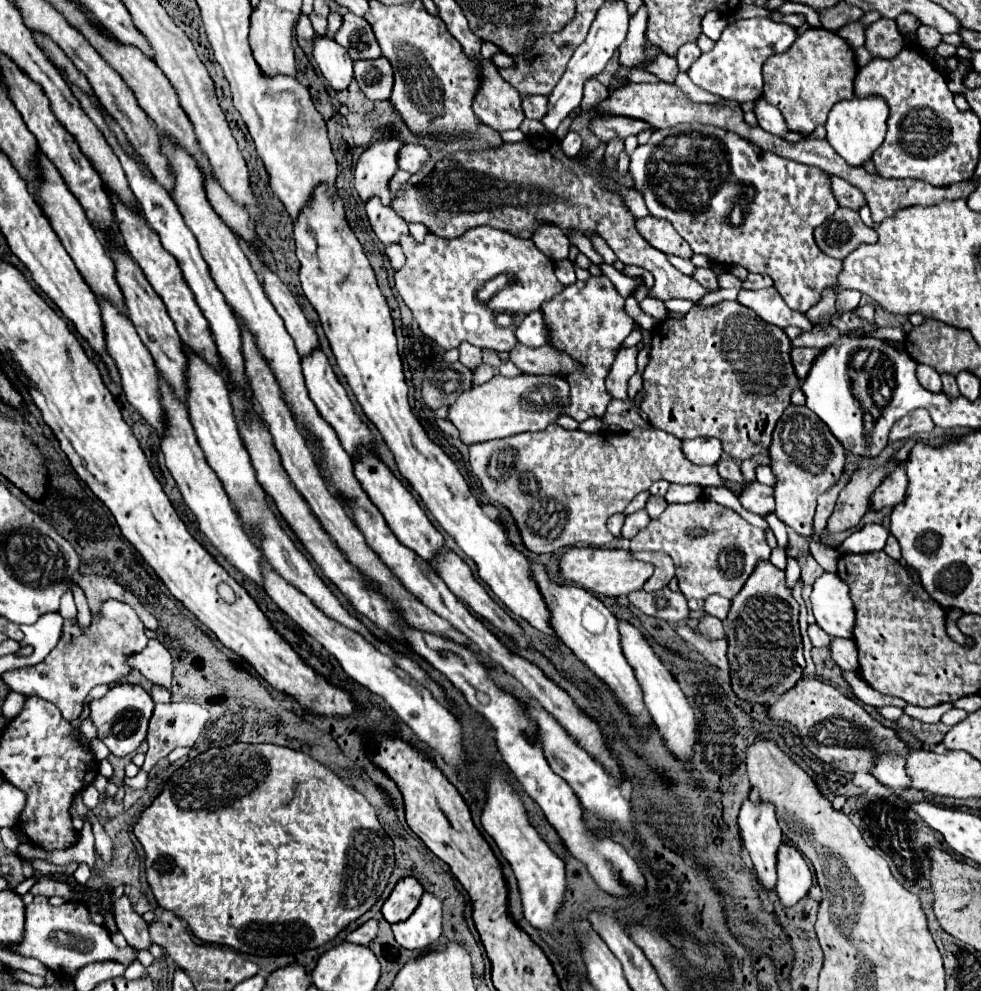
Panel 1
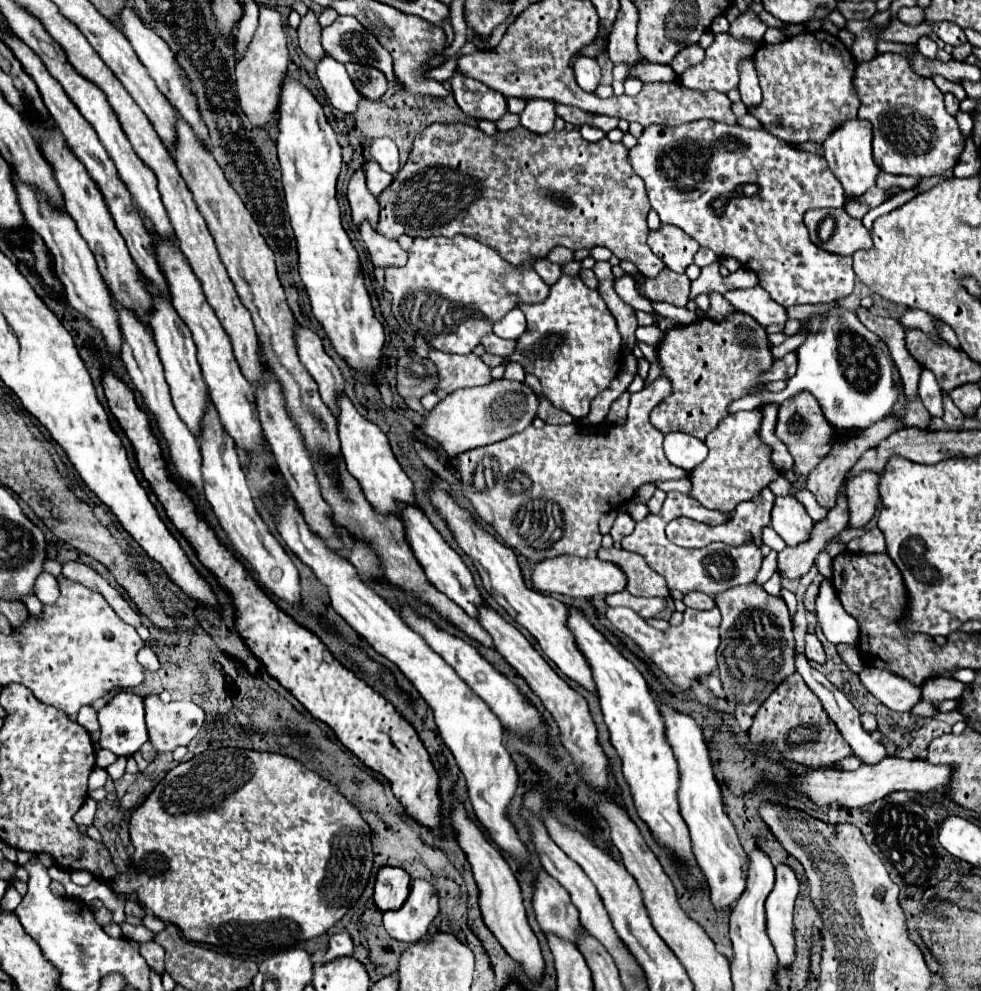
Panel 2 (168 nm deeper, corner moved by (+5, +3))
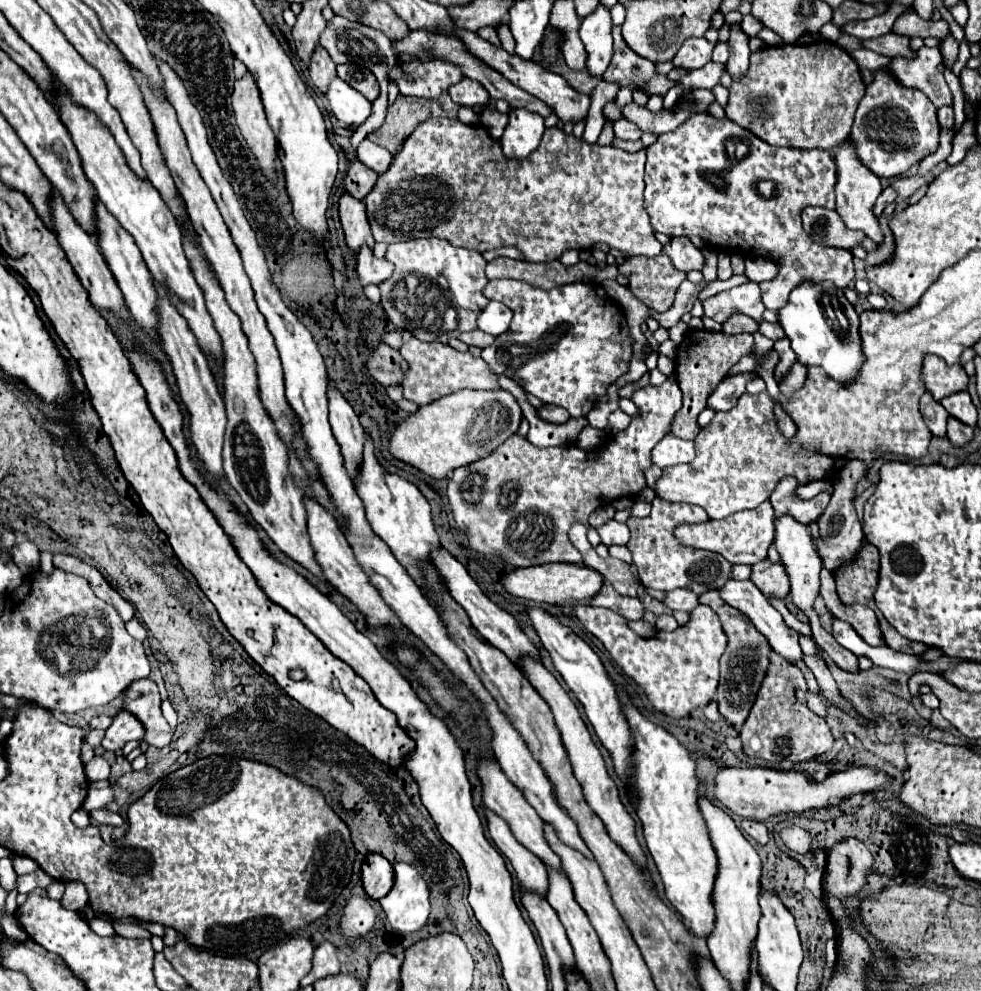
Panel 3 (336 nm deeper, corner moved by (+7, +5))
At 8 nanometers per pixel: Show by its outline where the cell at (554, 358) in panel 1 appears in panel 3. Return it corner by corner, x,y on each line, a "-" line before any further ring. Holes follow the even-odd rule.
469,331
469,333
463,333
461,337
459,337
463,343
467,343
467,345
475,345
475,347
489,347
493,341
495,341
495,337
493,335
489,335
489,333
483,333
483,331

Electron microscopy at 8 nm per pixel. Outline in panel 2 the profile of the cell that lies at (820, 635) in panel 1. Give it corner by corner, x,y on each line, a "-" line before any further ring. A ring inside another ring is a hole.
807,635
805,637
805,655
807,655
807,659
811,659
815,663
825,663
827,657
825,657
823,645
817,639
817,635

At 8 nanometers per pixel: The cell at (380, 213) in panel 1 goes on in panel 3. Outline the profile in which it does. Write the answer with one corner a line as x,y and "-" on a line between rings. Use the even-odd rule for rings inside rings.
363,245
361,251
357,253
357,275
361,285
369,285
369,283
381,283
385,279
389,279
393,273
393,263
389,263
385,257
379,259
373,255
373,251

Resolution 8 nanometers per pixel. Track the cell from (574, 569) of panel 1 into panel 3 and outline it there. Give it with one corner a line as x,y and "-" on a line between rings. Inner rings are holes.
549,563
549,565
535,565
527,569
515,569
513,573
505,575
503,585
511,595
531,599
535,603
551,603
551,605
563,605
565,599
573,601
589,601
595,597
603,587
603,577
589,569
587,565
575,565
575,563

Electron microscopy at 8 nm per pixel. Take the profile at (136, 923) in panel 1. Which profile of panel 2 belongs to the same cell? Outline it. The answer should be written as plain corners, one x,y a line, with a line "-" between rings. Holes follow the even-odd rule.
141,943
141,955
145,957
147,965
149,965
157,975
163,975
163,973
165,973
165,965
163,965
165,951
163,951
161,945
157,945
157,943

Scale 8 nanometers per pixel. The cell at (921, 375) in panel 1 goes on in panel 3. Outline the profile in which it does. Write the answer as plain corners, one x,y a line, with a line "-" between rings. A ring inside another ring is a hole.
925,393
921,397
921,415
933,435
937,435
937,437
945,435
945,425
947,425
949,413
945,411
945,407
939,401
933,399
931,393

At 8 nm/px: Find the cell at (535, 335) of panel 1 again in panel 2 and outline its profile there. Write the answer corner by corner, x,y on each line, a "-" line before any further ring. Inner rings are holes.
515,307
503,319
493,323
493,333
503,339
517,339
525,331
525,327
527,327
525,315

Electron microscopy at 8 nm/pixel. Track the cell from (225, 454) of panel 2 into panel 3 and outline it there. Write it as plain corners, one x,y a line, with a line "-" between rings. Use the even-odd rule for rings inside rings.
157,287
161,293
161,343
163,349
167,353
167,357
171,359
175,377
177,377
177,385
179,385
179,393
181,399
189,411
189,425
191,425
191,441
197,449
197,457
203,463
203,467
207,469
207,473
211,477
215,477
217,481
225,479
225,471
223,471
223,441
225,441
225,427
227,427
227,415
225,415
225,403
217,391
213,373
209,369
209,363
205,359
205,355
201,355
201,349
197,347
197,341
193,339
193,333
189,331
189,327
185,327
185,319
181,319
181,315
177,315
177,309
169,303
167,293

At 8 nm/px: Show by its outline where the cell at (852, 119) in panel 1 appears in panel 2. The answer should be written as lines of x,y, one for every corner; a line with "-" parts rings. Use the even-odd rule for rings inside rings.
851,119
851,121
845,121
841,127
837,127
827,137
827,141
823,143
823,157
827,159
831,171
839,179
839,183
843,185
843,191
845,191
845,199
847,201
849,199
855,199
855,197
861,197
877,181
879,169
877,169
877,165
873,161
871,141
873,141
871,123
861,121
861,119

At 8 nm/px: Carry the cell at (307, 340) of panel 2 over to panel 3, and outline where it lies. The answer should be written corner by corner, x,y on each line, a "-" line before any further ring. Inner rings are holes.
327,379
327,401
329,401
329,423
333,435
341,443
341,453
345,455
347,471
353,479
357,463
361,463
361,423
353,407
347,403
343,393
337,389
333,379

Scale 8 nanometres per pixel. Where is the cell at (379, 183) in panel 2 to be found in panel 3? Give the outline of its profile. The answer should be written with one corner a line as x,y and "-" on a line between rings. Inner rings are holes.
355,161
345,177
345,191
351,193
357,199
365,199
365,195
373,189
377,181
377,173
369,167
365,167
361,161

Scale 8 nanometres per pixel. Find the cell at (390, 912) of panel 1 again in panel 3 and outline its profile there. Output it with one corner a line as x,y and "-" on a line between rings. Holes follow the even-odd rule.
369,855
361,867
363,887
371,899
383,899
395,883
393,865
381,855

